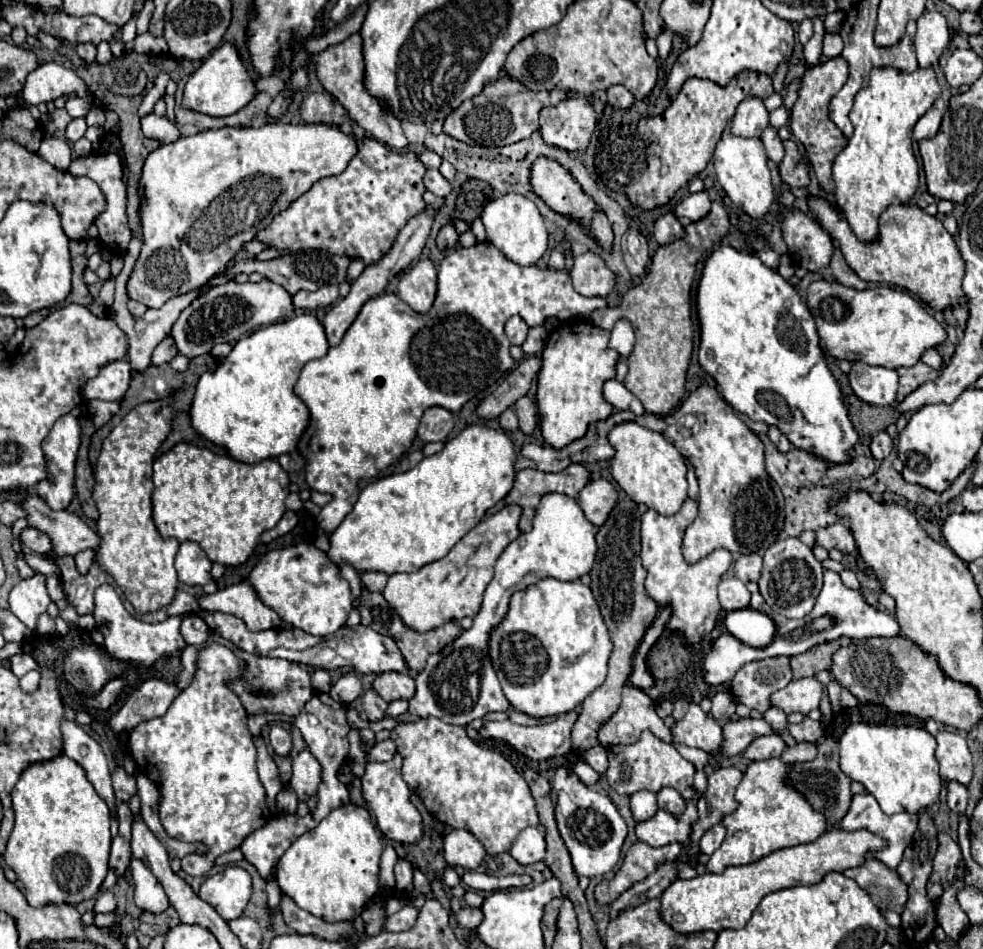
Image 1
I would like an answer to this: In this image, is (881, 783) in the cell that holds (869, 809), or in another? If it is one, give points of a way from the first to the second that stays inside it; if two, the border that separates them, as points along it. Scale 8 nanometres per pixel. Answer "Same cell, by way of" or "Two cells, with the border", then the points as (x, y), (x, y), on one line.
Two cells, with the border (866, 792), (871, 793), (876, 798), (876, 801), (878, 801), (886, 815), (900, 814), (904, 811), (907, 811), (909, 814), (919, 814)

